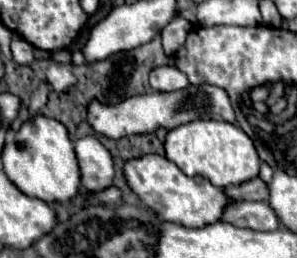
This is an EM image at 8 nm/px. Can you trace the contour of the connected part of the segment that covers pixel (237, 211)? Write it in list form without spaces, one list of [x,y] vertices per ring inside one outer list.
[[[231,202],[223,210],[223,222],[229,222],[237,228],[251,230],[277,230],[279,220],[267,202]]]

